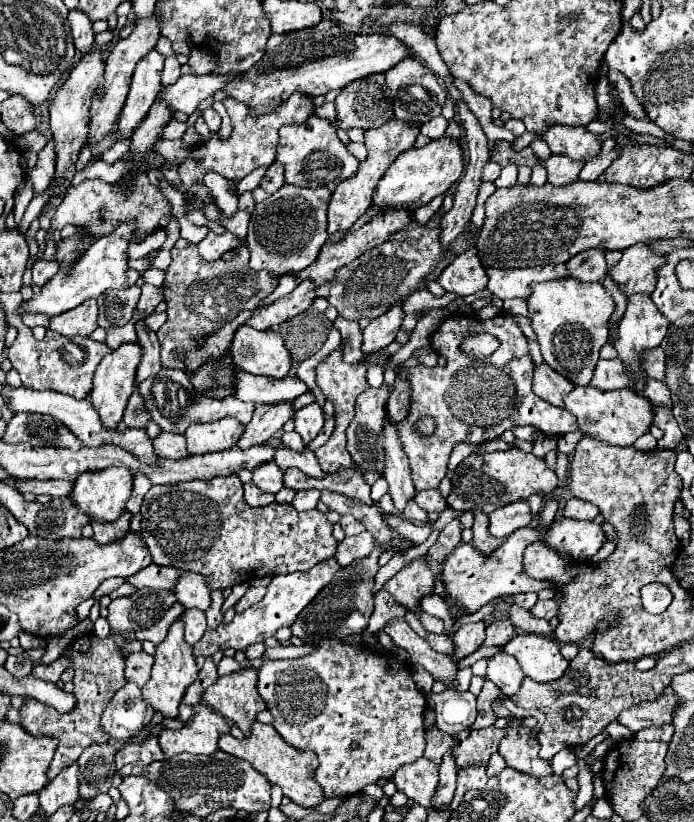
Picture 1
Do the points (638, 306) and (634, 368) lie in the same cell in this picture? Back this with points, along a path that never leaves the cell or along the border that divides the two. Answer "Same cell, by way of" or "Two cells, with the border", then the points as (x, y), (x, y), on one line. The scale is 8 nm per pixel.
Same cell, by way of (630, 326), (630, 357)

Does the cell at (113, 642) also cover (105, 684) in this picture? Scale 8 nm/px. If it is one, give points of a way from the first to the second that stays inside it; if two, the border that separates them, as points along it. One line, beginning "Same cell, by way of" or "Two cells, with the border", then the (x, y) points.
Same cell, by way of (112, 663)

